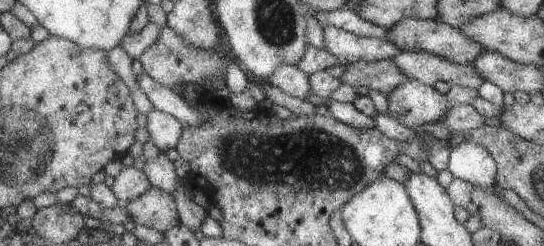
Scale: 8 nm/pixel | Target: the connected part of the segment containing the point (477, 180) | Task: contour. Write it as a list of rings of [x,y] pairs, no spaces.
[[[461,142],[450,148],[447,167],[453,178],[459,178],[477,187],[493,187],[496,181],[496,163],[488,151],[473,142]]]

